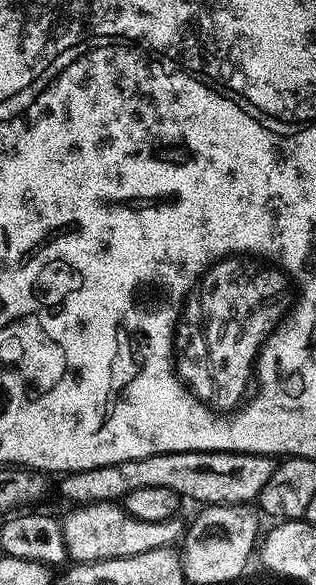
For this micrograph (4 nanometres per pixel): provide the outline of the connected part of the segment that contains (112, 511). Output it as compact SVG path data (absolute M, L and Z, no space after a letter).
M97 501L73 509L76 510L68 518L63 518L62 524L68 556L76 563L109 561L115 557L129 557L142 551L163 549L171 546L176 536L181 536L179 520L146 523L142 519L131 517L127 509L110 501Z

